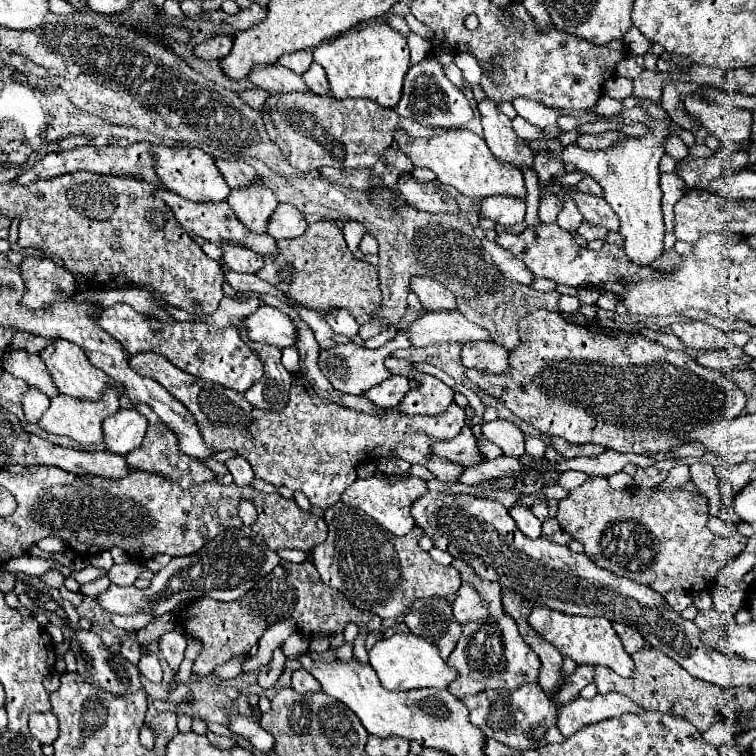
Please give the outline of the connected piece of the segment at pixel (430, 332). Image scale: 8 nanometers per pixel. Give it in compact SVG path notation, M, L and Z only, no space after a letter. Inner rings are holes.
M459 311L425 313L409 325L411 343L415 347L427 347L435 343L467 343L467 341L491 341L489 331L469 323Z

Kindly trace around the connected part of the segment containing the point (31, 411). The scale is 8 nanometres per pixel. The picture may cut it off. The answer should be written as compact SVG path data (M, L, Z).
M29 387L29 389L23 393L21 405L23 405L23 411L25 411L27 423L37 423L37 421L41 419L41 415L43 415L43 413L47 411L47 407L49 407L49 397L47 397L43 391L37 391L35 387Z

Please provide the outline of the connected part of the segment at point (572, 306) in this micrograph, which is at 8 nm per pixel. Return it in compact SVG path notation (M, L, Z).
M561 295L561 299L559 299L559 311L573 313L579 309L580 305L581 304L577 296Z

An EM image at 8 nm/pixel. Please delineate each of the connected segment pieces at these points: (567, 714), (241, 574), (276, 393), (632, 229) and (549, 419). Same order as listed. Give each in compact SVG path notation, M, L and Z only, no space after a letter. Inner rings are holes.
M607 693L607 695L595 695L593 699L575 699L571 703L565 703L557 709L557 727L559 731L569 737L573 731L589 725L599 723L603 719L611 719L623 713L641 713L643 709L635 707L631 699L627 699L621 693Z
M243 525L241 529L231 529L215 539L211 539L201 551L175 557L163 569L159 569L153 579L151 587L137 589L137 587L121 587L111 584L107 591L98 596L101 607L112 614L133 615L133 613L151 613L155 617L173 611L179 601L197 597L211 597L215 601L237 601L245 595L261 577L271 573L279 565L281 557L265 547L261 535L253 533L251 527Z
M249 343L249 347L261 355L265 375L245 393L245 399L259 409L281 411L289 401L291 389L291 373L281 365L281 349L259 343Z
M639 103L645 111L649 111L655 117L653 125L649 127L649 133L643 137L627 137L625 141L617 143L611 149L605 151L591 151L581 149L577 145L567 145L561 151L553 151L551 155L561 161L563 165L573 163L579 171L591 175L605 191L607 203L617 211L621 217L621 229L623 235L623 249L631 263L649 267L661 253L663 253L663 213L661 213L661 189L659 189L659 159L665 155L663 141L673 135L671 133L671 117L665 109L655 107L653 103Z
M535 311L531 315L527 315L527 319L521 319L519 323L519 331L521 331L521 345L517 349L513 349L509 353L509 373L507 375L485 375L481 371L473 371L473 369L465 369L465 377L479 387L481 391L489 393L491 397L495 397L501 405L505 405L513 415L517 415L521 421L533 425L537 431L549 435L549 437L561 437L569 443L597 443L603 445L607 449L619 451L619 453L659 453L659 451L669 451L681 443L677 443L677 435L685 435L685 431L691 431L693 427L703 427L709 425L713 421L721 421L721 419L735 419L743 413L745 409L745 395L743 391L729 381L725 375L721 375L719 371L713 369L705 369L701 367L697 361L693 361L687 353L683 351L671 351L667 347L663 347L657 341L649 341L643 335L635 335L635 333L625 333L621 329L605 329L599 327L597 323L591 325L575 325L565 321L559 313L549 313L549 311Z

